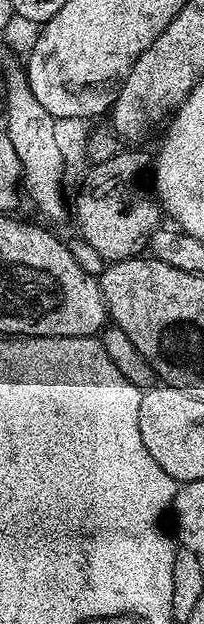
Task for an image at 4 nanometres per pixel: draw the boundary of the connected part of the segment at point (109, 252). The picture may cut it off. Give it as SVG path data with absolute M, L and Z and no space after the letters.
M120 150L114 152L109 158L100 160L90 165L87 177L83 180L83 185L79 188L79 193L75 196L75 208L73 204L73 220L79 227L82 243L88 244L105 262L114 262L117 260L129 260L136 254L144 251L145 243L148 241L151 233L160 227L161 205L153 195L149 187L149 156L143 152L126 152Z

